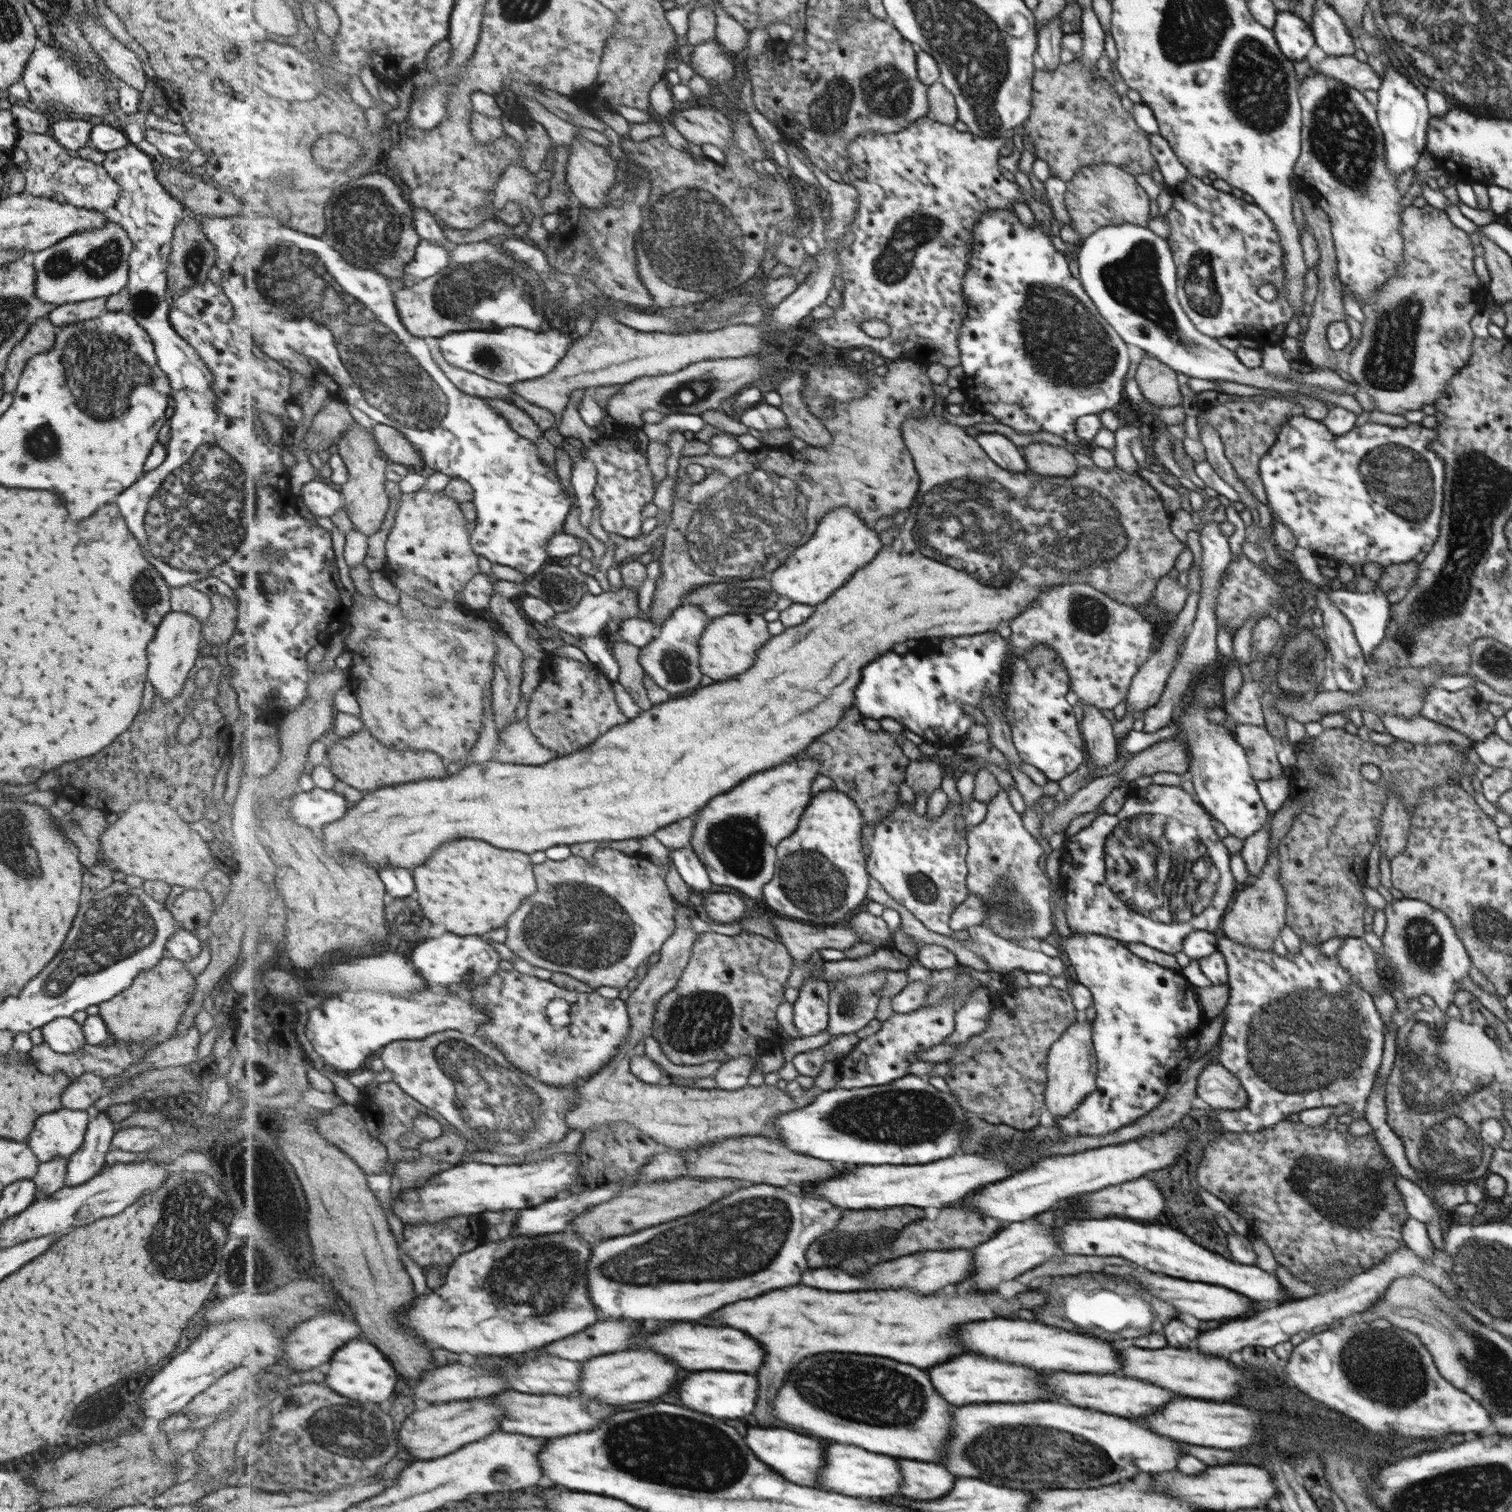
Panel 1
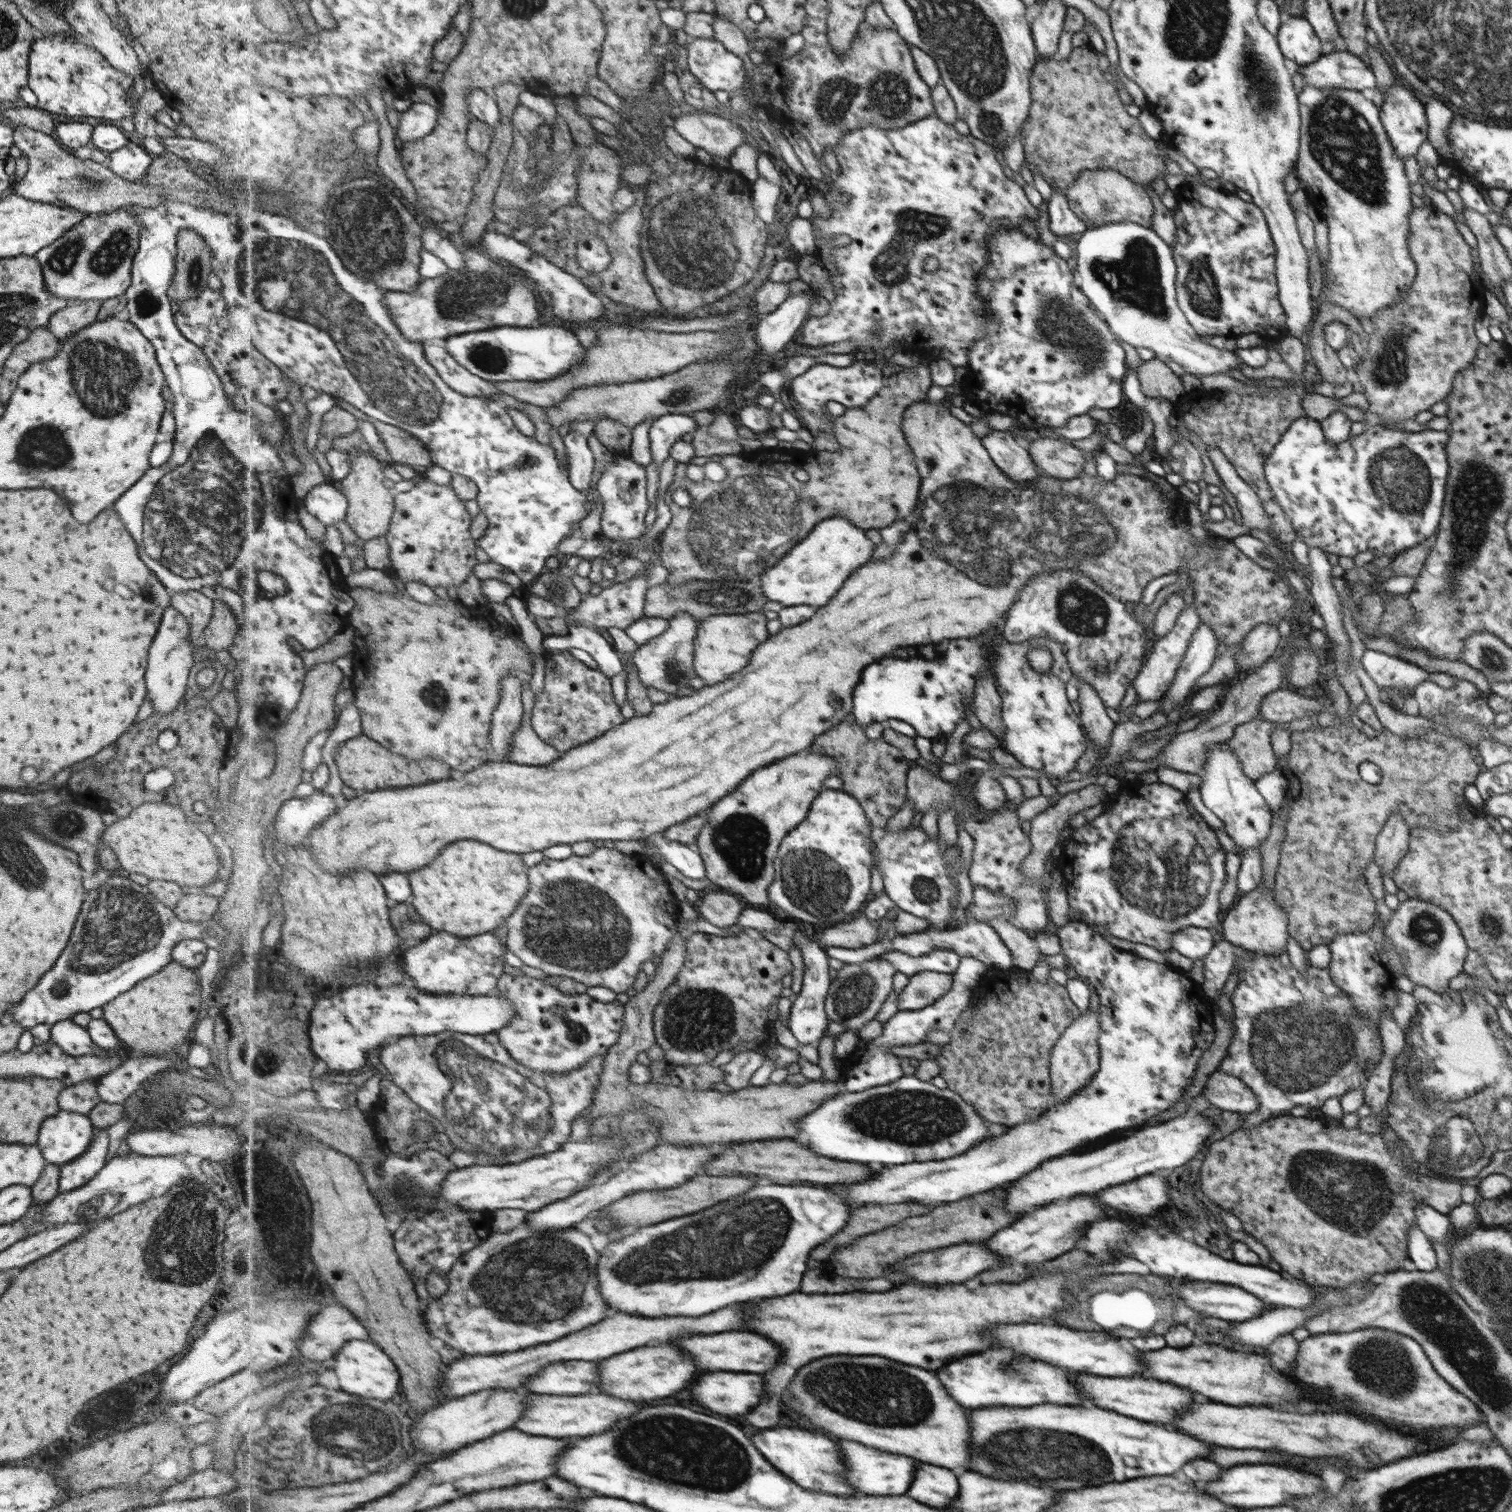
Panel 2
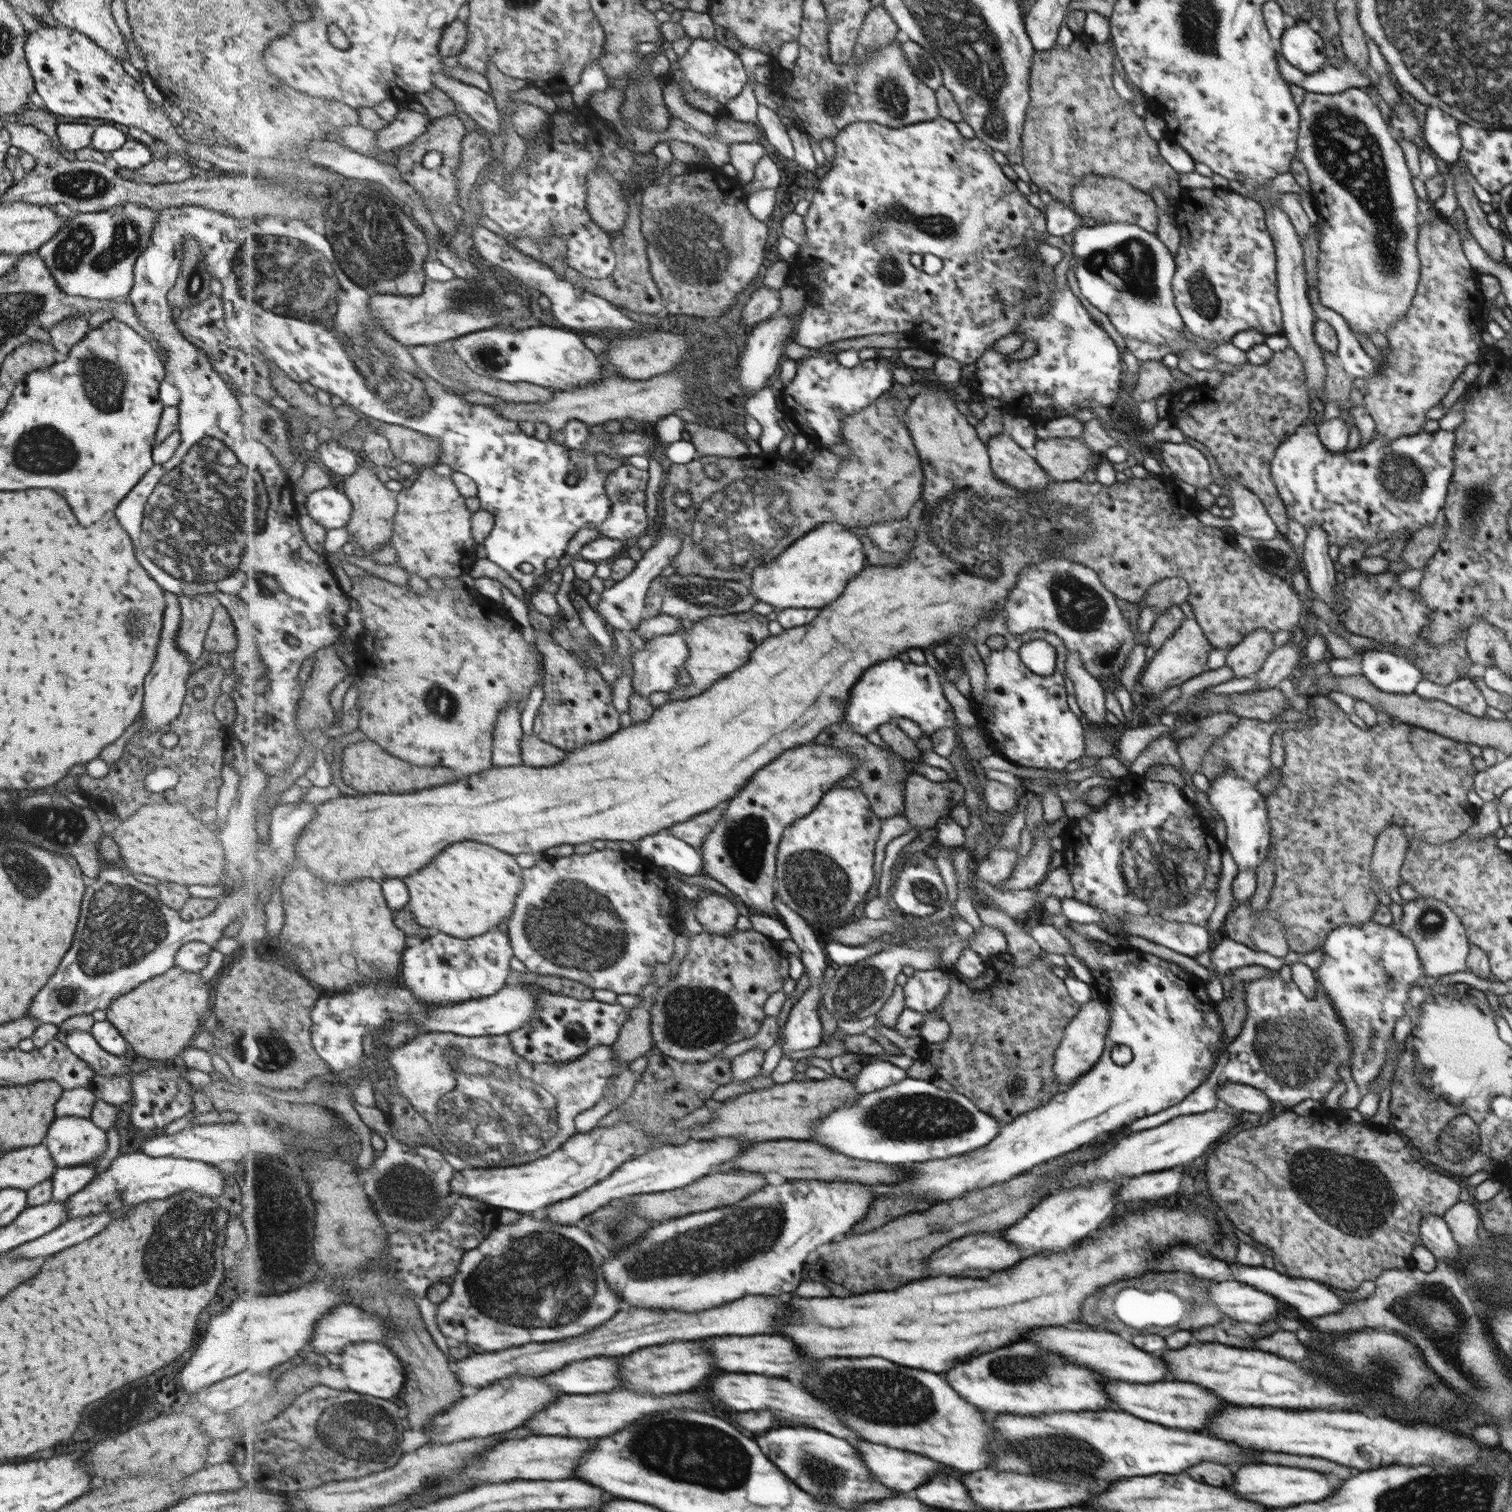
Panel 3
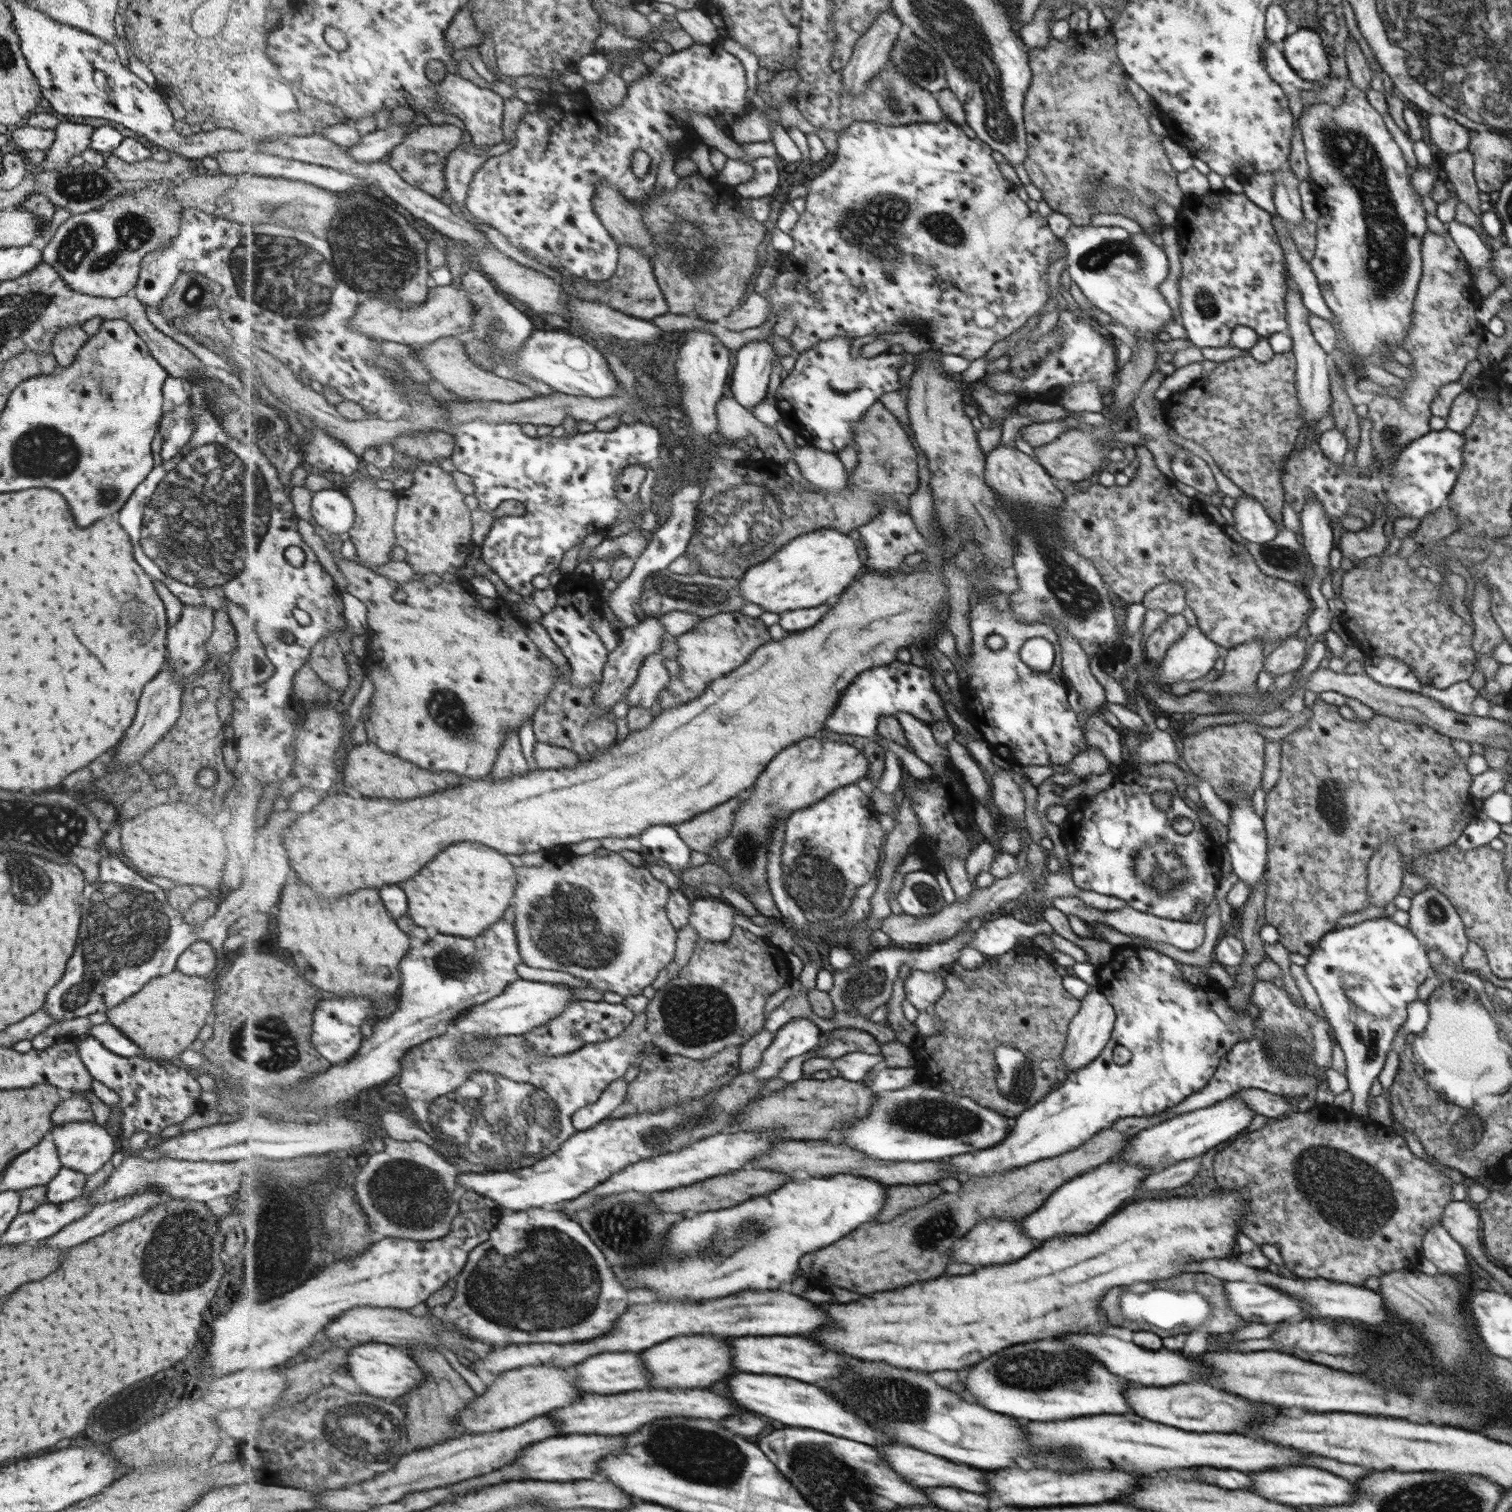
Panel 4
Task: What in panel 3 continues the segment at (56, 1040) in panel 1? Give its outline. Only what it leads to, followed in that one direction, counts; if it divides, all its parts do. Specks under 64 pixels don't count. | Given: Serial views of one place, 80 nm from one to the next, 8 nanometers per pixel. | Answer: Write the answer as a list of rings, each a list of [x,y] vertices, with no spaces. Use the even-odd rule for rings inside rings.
[[[73,1030],[64,1033],[64,1045],[82,1060],[85,1060],[94,1070],[95,1074],[105,1077],[123,1075],[134,1062],[124,1055],[115,1055],[102,1049],[90,1032]]]

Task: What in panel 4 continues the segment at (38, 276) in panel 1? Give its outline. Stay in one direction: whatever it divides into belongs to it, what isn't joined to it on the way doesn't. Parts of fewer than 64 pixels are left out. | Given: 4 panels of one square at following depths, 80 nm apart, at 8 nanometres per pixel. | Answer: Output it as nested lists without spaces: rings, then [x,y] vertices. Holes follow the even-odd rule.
[[[194,164],[187,175],[175,180],[134,183],[133,190],[127,190],[101,208],[73,214],[41,249],[43,261],[57,270],[72,291],[106,299],[131,294],[139,279],[141,260],[148,253],[169,245],[177,237],[181,210],[184,208],[177,198],[169,194],[169,190],[197,171],[202,172]]]

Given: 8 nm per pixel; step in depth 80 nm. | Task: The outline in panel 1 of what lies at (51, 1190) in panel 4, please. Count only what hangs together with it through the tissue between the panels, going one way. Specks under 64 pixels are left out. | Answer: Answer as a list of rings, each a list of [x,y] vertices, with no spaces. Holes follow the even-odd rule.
[[[107,1112],[92,1113],[80,1148],[68,1158],[66,1186],[84,1184],[102,1171],[114,1133],[114,1122]]]

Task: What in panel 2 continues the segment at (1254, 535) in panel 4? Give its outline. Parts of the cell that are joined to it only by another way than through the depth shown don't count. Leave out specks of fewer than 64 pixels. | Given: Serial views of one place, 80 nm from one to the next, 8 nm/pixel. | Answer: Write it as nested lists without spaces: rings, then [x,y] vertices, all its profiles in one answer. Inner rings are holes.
[[[1212,446],[1209,458],[1224,486],[1234,495],[1241,512],[1241,525],[1252,530],[1263,530],[1272,535],[1271,520],[1266,517],[1260,497],[1250,488],[1236,472],[1232,463],[1225,457],[1220,448]]]

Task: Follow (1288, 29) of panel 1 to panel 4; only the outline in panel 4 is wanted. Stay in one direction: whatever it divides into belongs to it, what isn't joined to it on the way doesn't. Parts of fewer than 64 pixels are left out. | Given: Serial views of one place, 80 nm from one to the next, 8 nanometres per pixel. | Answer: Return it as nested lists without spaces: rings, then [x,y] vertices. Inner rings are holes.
[[[1299,28],[1289,33],[1283,40],[1283,55],[1287,63],[1305,81],[1326,82],[1330,74],[1328,56],[1324,44],[1316,32],[1307,28]]]

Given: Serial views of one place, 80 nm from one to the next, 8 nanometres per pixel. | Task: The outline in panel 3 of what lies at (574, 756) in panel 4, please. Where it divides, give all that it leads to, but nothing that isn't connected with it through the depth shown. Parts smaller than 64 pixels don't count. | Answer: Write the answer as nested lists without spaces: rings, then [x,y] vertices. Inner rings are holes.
[[[538,733],[523,738],[523,757],[529,767],[548,768],[558,766],[569,757],[570,751],[546,742]]]

